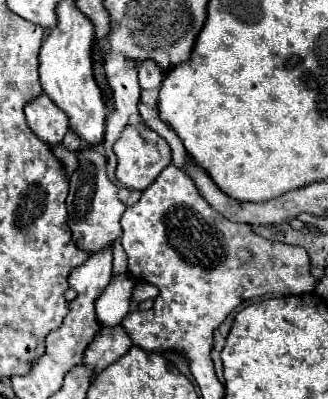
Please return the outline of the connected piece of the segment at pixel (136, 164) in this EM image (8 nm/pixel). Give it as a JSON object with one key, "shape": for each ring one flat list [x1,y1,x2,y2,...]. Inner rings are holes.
{"shape":[[144,125,126,127,120,135,120,139,114,143,114,153,118,159,116,179,120,185,124,185,130,191,144,191,146,187,150,187,156,181,156,177,160,175,160,171,172,161,168,143,156,131,152,131]]}

